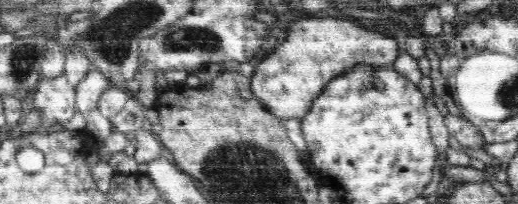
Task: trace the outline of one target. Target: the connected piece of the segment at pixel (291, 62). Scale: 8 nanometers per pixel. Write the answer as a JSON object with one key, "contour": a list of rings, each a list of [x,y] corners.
{"contour":[[[305,18],[305,20],[298,20],[297,22],[291,22],[289,24],[289,30],[287,31],[287,36],[285,42],[282,42],[278,46],[274,47],[263,59],[263,62],[260,62],[254,68],[254,72],[250,78],[251,80],[251,92],[255,95],[255,98],[259,98],[261,105],[268,111],[273,114],[276,118],[281,120],[283,119],[301,119],[307,112],[309,112],[309,107],[315,102],[315,98],[323,92],[323,87],[327,86],[328,82],[331,82],[334,78],[337,78],[341,73],[348,71],[350,68],[353,68],[357,65],[373,65],[373,66],[391,66],[394,64],[395,59],[399,54],[399,44],[393,37],[383,36],[383,34],[377,34],[358,26],[355,22],[349,20],[337,20],[337,18]]]}

